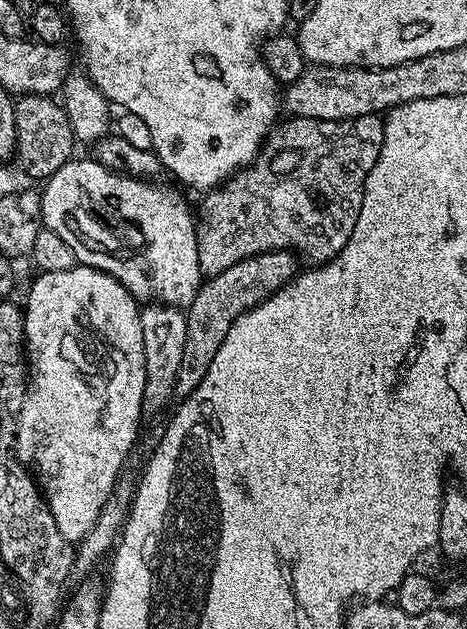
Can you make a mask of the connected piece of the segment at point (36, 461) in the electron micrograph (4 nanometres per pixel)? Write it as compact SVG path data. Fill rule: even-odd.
M78 265L66 271L42 271L36 276L38 279L29 287L29 296L23 302L25 313L25 350L27 352L27 386L23 397L23 409L17 418L17 460L31 469L34 476L39 477L39 486L44 494L45 502L49 504L51 513L55 517L55 525L59 525L59 533L67 537L67 541L74 545L95 525L99 517L99 509L107 497L111 497L111 489L117 484L117 478L123 474L121 467L129 450L134 450L142 430L143 420L143 381L145 380L145 366L143 365L143 325L141 324L141 307L138 300L115 277L105 271L97 271L94 267Z

